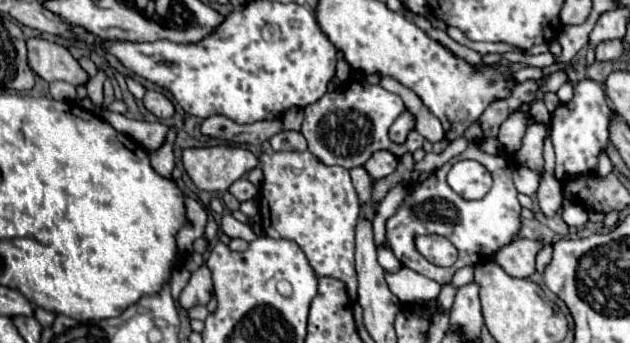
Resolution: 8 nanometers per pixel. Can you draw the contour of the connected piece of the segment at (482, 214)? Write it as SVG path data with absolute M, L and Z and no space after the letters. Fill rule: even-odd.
M468 143L466 151L462 151L460 155L450 159L446 165L436 169L432 175L428 175L428 179L416 183L412 187L412 191L400 203L398 211L386 221L386 241L388 241L390 249L402 261L402 265L406 265L412 271L416 271L432 281L438 281L442 285L450 283L454 273L460 267L490 261L494 257L494 251L498 251L502 245L508 245L514 239L514 235L520 231L520 209L522 207L516 199L518 191L512 183L512 173L514 173L514 167L508 163L508 159L504 155L488 155L480 149L478 143ZM460 159L476 159L488 171L494 173L494 185L486 197L468 201L450 189L450 185L446 183L446 173L452 167L452 163L456 163ZM426 223L432 229L430 233L444 235L458 249L458 261L452 267L438 269L438 265L428 263L414 247L414 237L426 235Z

